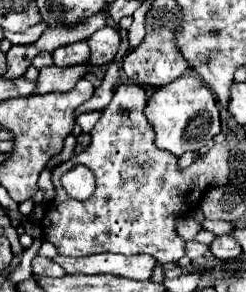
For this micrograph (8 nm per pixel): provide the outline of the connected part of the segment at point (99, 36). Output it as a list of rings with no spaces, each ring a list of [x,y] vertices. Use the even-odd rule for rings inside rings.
[[[103,27],[99,29],[99,33],[93,33],[87,39],[87,43],[91,47],[91,65],[103,67],[103,65],[109,65],[111,59],[115,57],[121,45],[121,35],[113,27]]]

